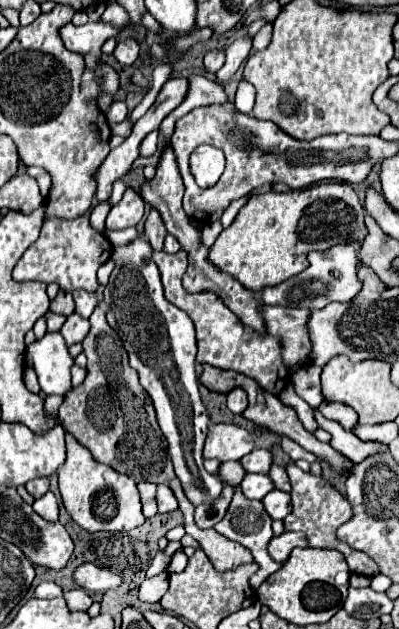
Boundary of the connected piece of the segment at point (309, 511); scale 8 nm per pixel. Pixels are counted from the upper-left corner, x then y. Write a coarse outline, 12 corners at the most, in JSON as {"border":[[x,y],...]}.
{"border":[[287,466],[293,512],[285,530],[307,534],[311,548],[335,548],[349,570],[379,566],[337,538],[351,518],[347,498],[323,476]]}

